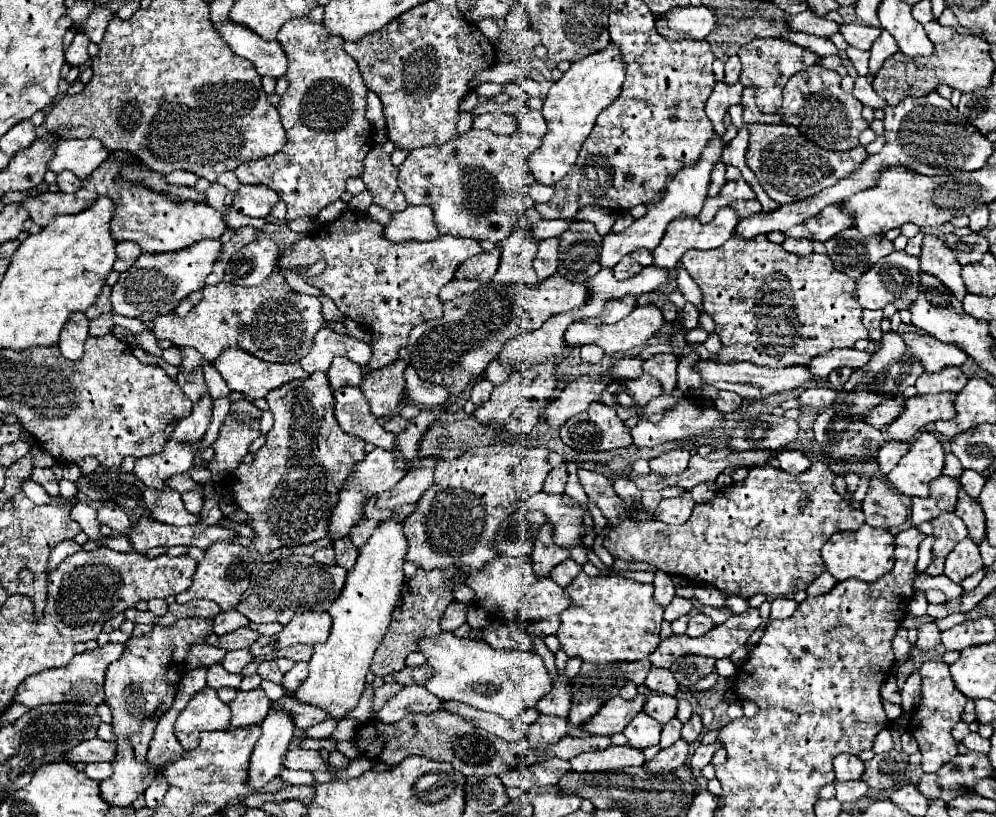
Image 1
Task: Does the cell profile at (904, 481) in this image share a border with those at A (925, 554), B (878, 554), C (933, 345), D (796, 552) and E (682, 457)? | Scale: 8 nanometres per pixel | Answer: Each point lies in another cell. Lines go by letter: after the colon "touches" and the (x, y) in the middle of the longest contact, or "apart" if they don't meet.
A: apart
B: apart
C: apart
D: apart
E: apart

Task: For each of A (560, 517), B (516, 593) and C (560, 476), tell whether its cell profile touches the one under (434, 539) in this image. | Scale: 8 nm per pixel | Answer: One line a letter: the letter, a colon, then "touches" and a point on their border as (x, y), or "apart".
A: touches (525, 496)
B: touches (484, 566)
C: touches (544, 479)

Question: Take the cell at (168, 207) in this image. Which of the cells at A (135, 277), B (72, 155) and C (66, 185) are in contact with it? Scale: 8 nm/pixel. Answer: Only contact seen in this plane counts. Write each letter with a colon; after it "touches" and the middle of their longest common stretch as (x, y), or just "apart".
A: touches (182, 248)
B: touches (99, 167)
C: touches (73, 191)

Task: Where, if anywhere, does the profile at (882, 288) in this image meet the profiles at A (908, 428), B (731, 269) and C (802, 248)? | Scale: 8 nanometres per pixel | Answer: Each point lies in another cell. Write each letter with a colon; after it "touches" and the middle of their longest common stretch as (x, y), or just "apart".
A: apart
B: touches (855, 297)
C: apart

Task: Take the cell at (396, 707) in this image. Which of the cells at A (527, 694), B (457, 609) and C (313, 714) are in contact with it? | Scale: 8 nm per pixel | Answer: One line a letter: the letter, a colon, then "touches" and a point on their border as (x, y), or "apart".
A: touches (432, 693)
B: apart
C: apart

